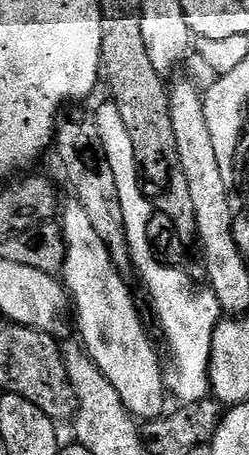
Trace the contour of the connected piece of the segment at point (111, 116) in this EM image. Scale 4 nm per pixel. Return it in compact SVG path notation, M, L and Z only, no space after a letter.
M106 100L106 103L96 113L96 121L100 128L100 140L104 140L104 152L108 156L108 164L112 164L112 173L116 175L116 188L120 188L120 208L124 211L124 228L126 239L130 249L130 260L133 269L138 269L146 290L150 293L150 302L154 305L154 314L158 317L158 326L166 337L166 346L170 349L170 358L174 361L174 367L169 367L165 375L166 385L169 393L174 394L182 404L197 404L202 398L210 394L210 349L212 348L212 336L214 329L224 317L224 311L220 300L216 300L214 291L209 288L194 286L194 282L185 273L185 269L176 266L165 266L156 260L152 248L148 244L148 224L152 207L150 201L142 195L142 184L138 177L138 165L136 156L132 152L132 139L128 136L128 128L124 128L124 120L120 118L118 106L113 100Z

